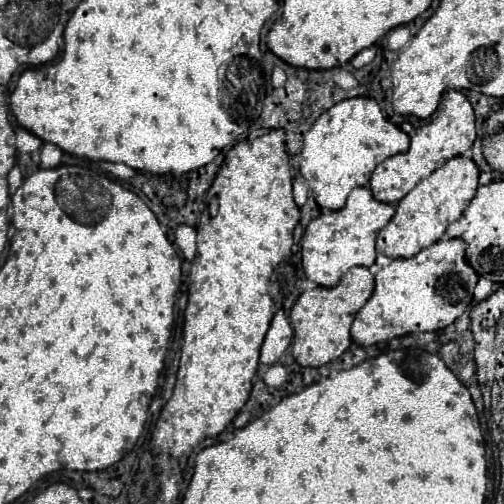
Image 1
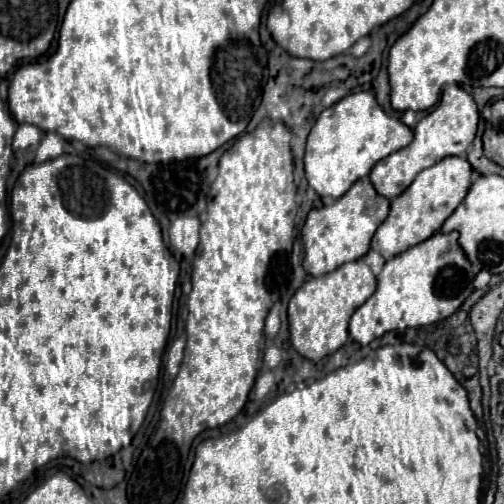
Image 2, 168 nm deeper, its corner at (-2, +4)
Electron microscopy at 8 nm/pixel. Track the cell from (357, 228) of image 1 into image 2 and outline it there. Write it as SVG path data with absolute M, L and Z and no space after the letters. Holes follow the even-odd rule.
M368 178L358 180L342 198L330 206L312 210L302 228L304 242L304 270L312 276L324 276L334 272L346 262L354 262L368 254L376 228L386 220L390 202L374 192Z

